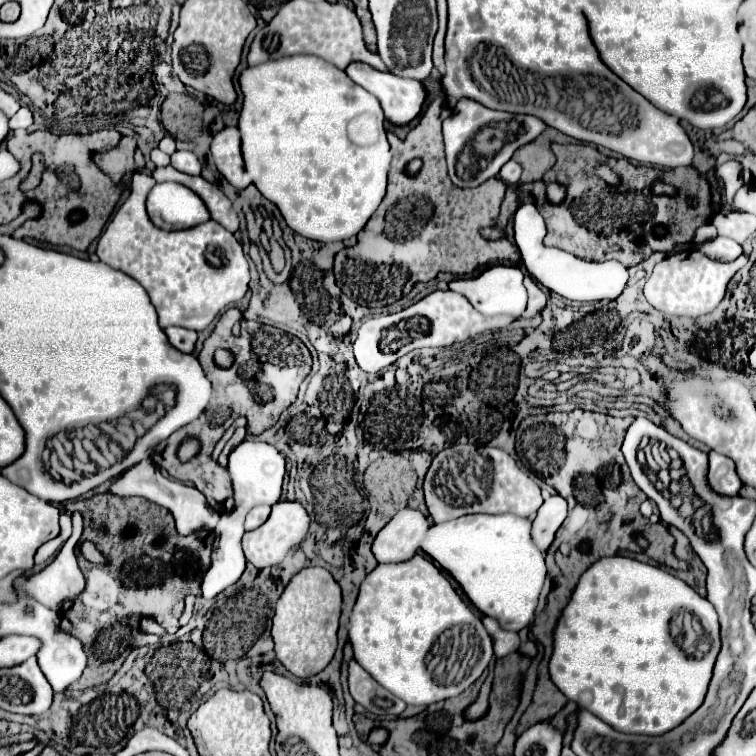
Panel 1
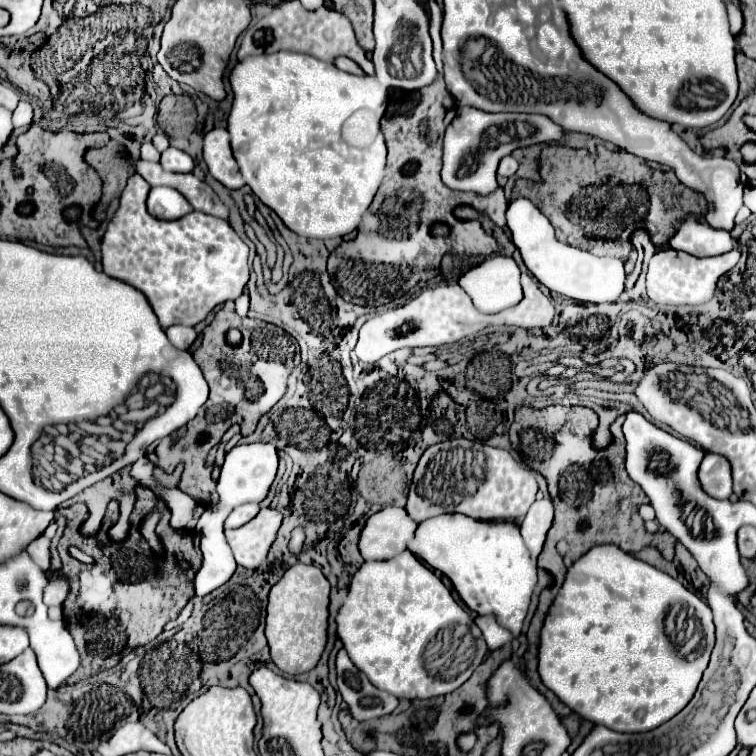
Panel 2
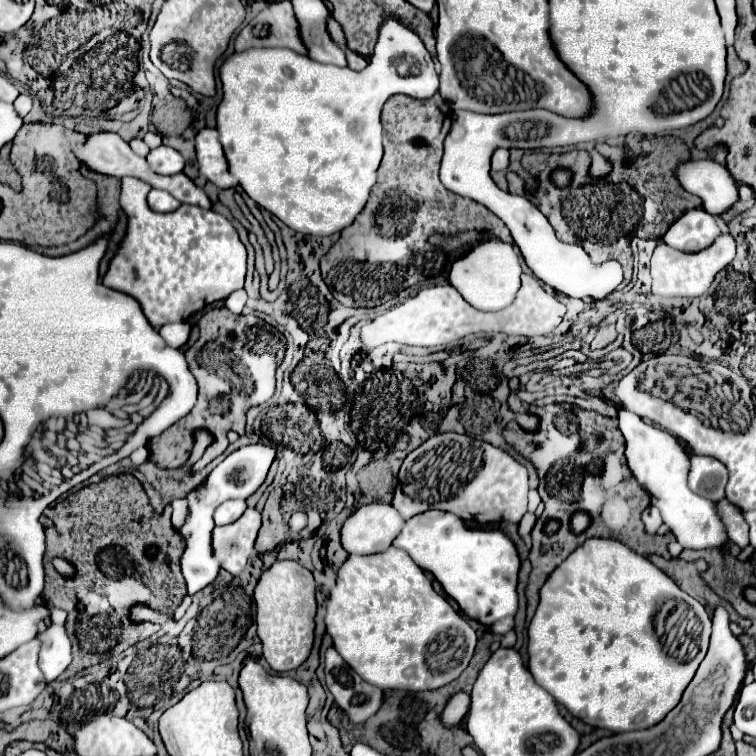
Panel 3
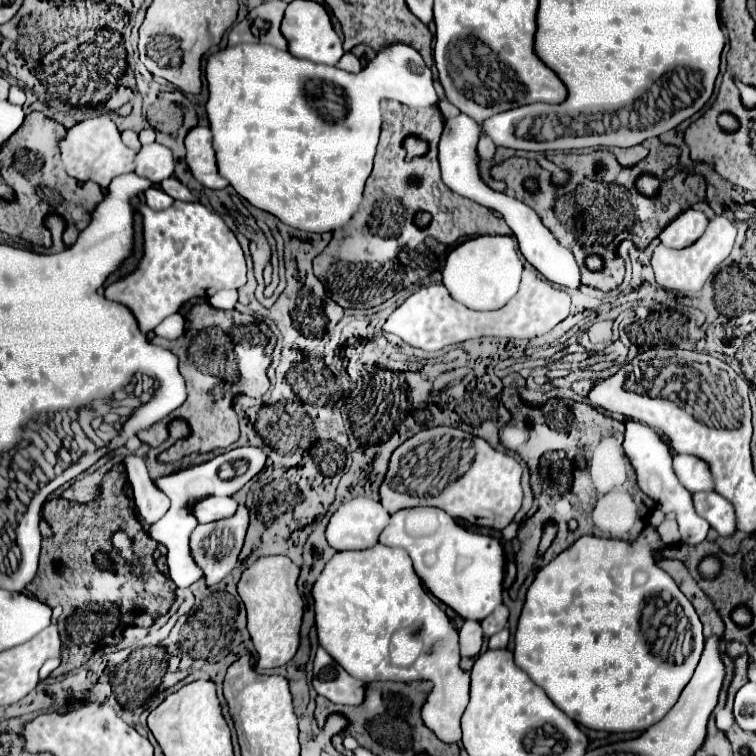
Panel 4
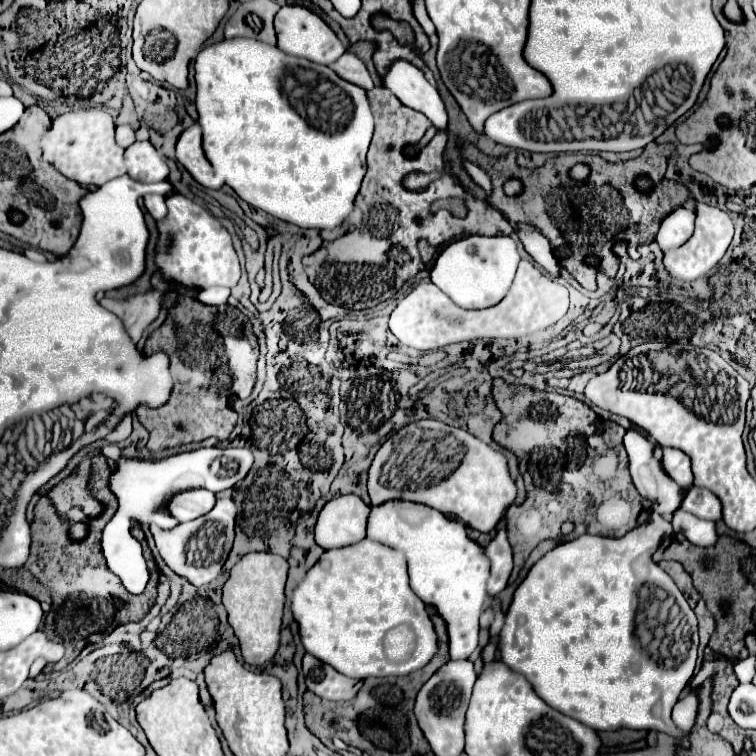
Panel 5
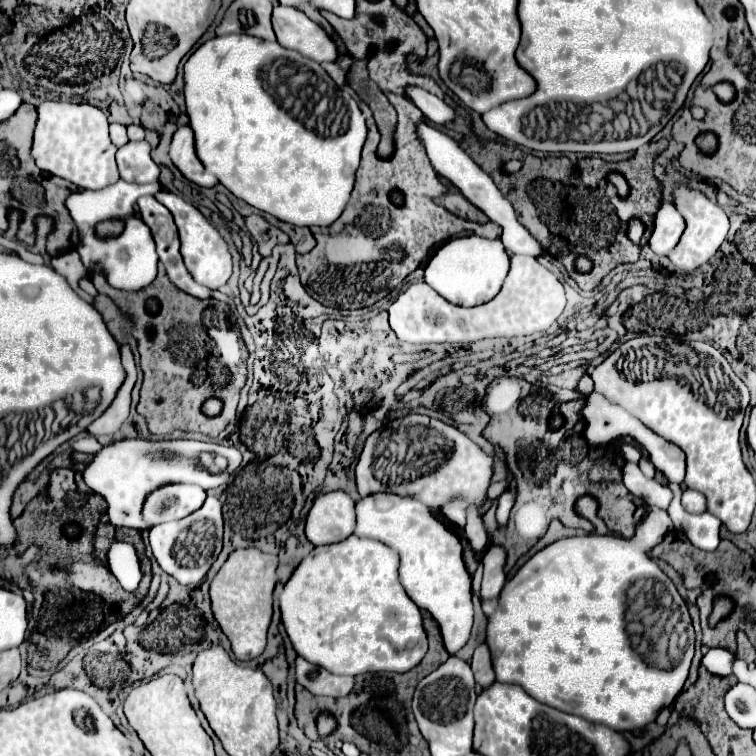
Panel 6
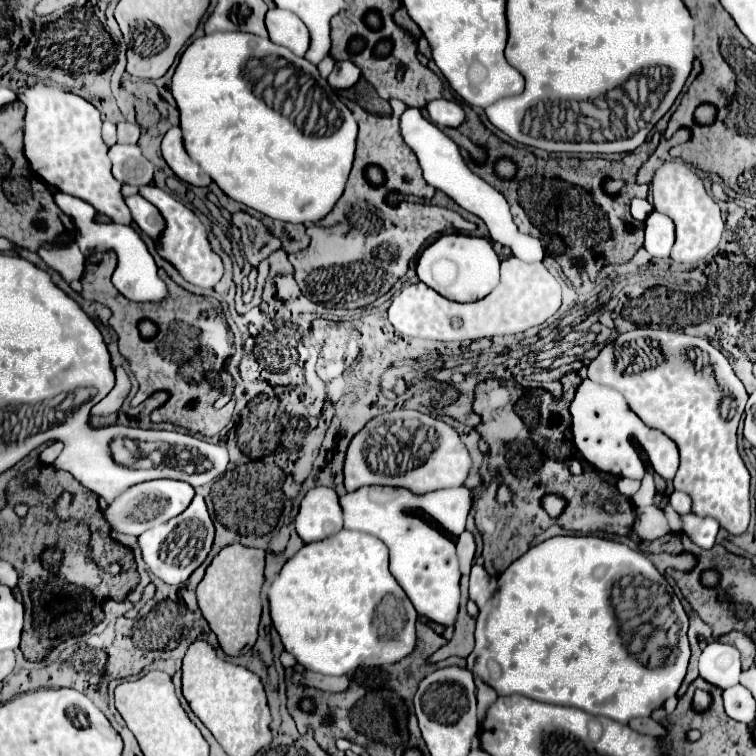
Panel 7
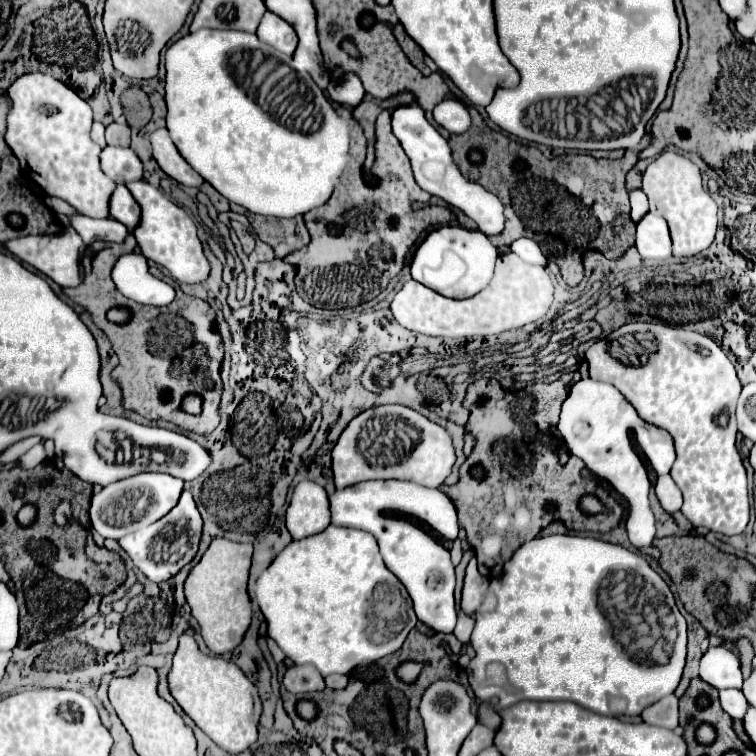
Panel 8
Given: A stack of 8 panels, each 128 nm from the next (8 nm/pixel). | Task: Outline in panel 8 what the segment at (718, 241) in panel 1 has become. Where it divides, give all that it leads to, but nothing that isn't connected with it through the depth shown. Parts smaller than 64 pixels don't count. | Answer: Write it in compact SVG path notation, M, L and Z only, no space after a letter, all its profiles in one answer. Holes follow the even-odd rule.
M646 214L638 222L638 234L636 234L636 248L642 258L648 260L668 260L672 258L672 242L668 224L664 218Z

